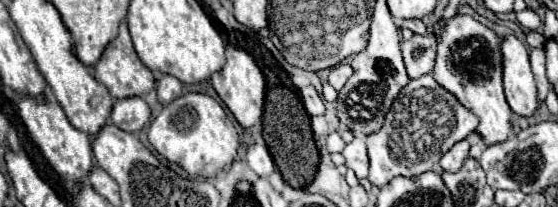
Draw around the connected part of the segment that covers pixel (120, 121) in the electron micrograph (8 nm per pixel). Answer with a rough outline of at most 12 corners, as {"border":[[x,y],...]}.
{"border":[[140,97],[118,99],[110,119],[122,131],[138,133],[150,123]]}

